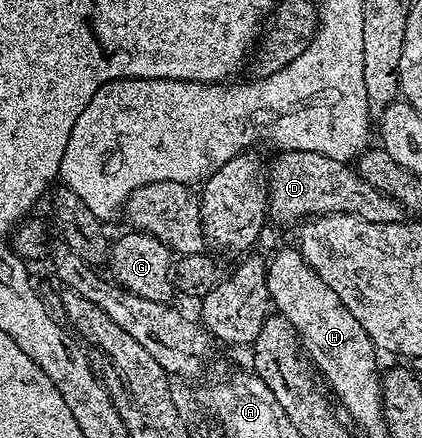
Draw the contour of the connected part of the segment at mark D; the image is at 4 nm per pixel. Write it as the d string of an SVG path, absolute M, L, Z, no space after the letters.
M290 151L277 152L273 161L266 165L266 184L268 187L268 217L276 221L303 222L305 219L325 217L331 213L345 213L354 215L370 223L394 223L405 220L406 214L402 206L390 195L382 195L378 187L370 187L362 175L358 175L351 164L330 159L330 155L318 155L318 151Z

